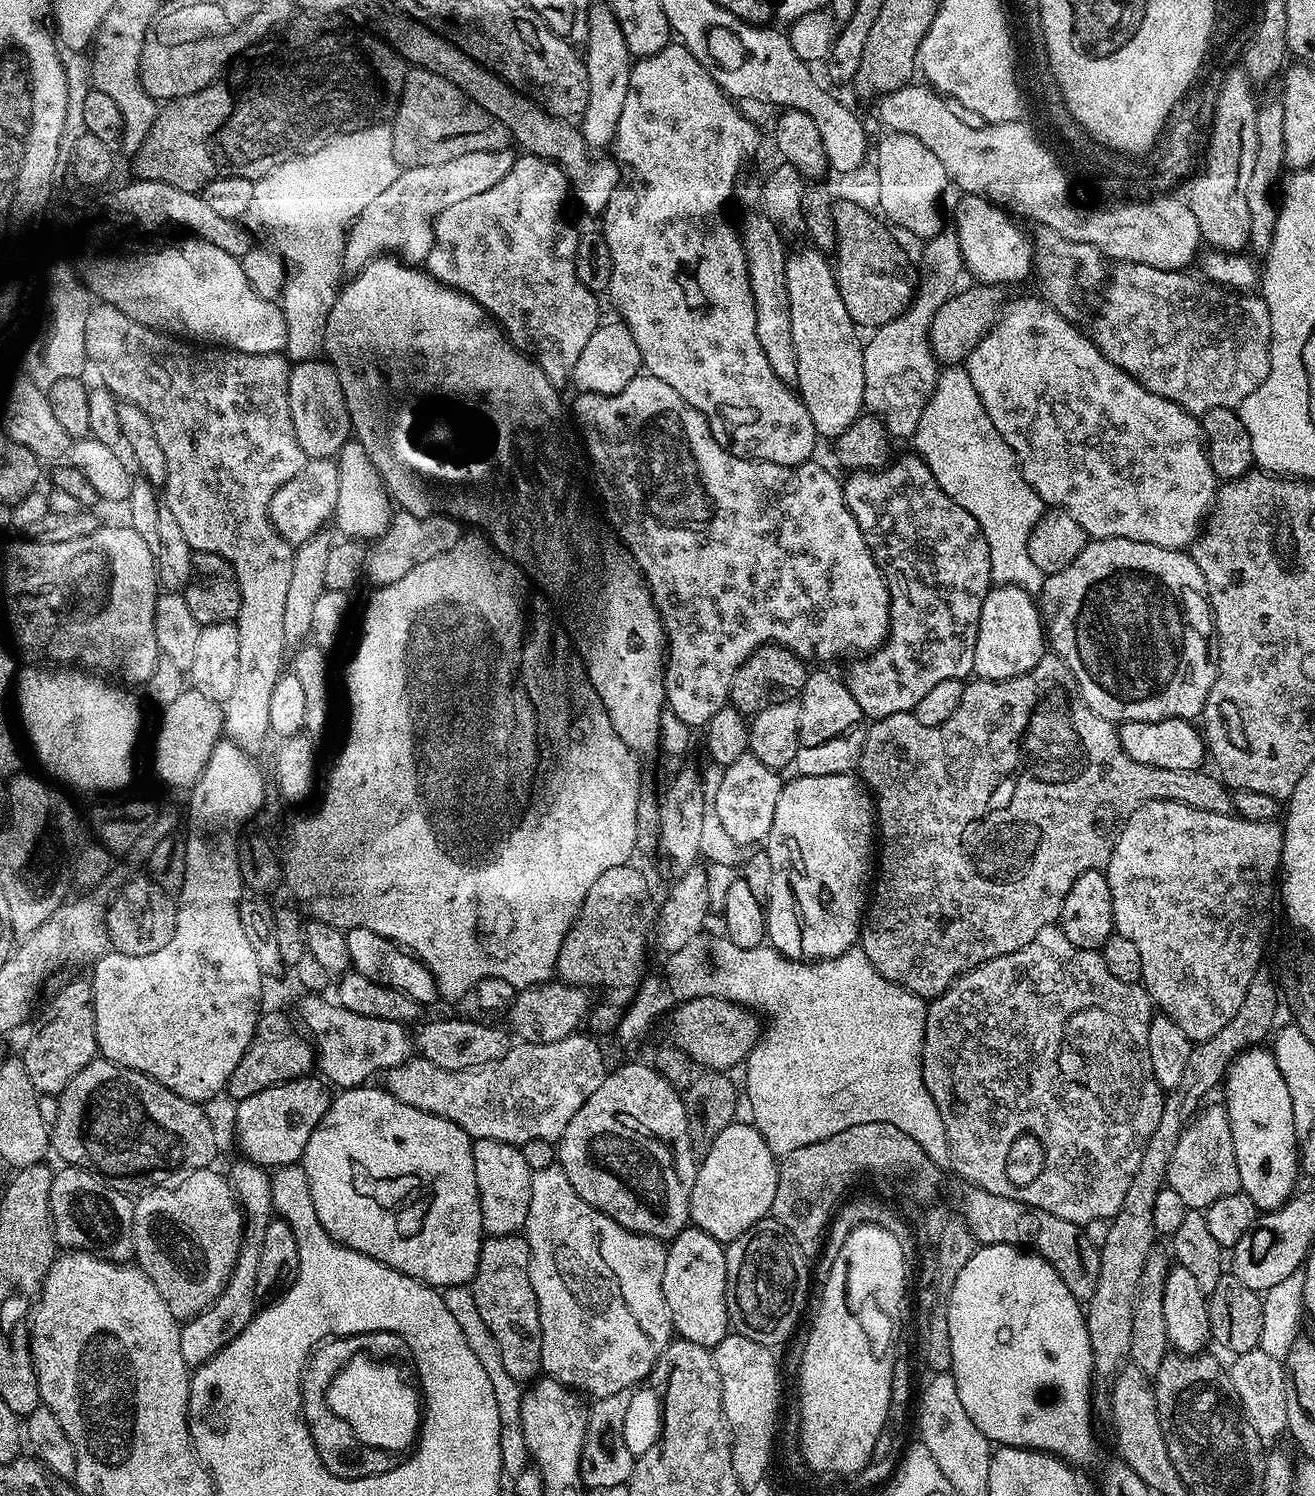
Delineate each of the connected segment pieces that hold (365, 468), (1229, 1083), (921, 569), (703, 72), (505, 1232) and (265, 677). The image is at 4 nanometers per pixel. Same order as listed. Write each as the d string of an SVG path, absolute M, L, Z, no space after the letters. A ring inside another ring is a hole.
M349 438L335 456L338 466L338 506L334 525L341 537L350 540L371 542L381 536L394 515L394 500L388 495L386 486L366 450L355 438Z
M1257 1046L1236 1057L1222 1081L1223 1088L1222 1104L1228 1109L1240 1191L1254 1201L1261 1213L1272 1212L1291 1200L1298 1188L1298 1137L1286 1078L1282 1078L1282 1070L1278 1070L1278 1062L1271 1051Z
M911 455L904 456L901 460L893 459L891 463L879 470L870 472L853 471L849 475L852 477L843 481L844 497L848 503L848 509L854 514L854 518L866 538L868 548L871 550L873 558L876 559L876 565L880 568L880 573L883 574L884 581L888 584L888 593L892 599L892 622L888 630L888 639L884 641L884 647L876 649L867 658L861 659L864 661L861 664L854 665L849 676L846 676L848 689L854 694L858 706L862 706L865 717L871 718L873 721L894 714L912 712L918 706L918 702L922 702L922 698L926 698L927 692L934 690L934 686L938 686L938 682L964 680L973 675L974 650L976 649L976 639L980 629L982 602L987 598L990 589L993 587L990 546L986 542L986 534L982 534L982 526L978 526L974 514L962 510L962 506L958 506L958 502L954 502L954 498L950 498L950 494L946 494L946 490L942 490L942 486L938 486L938 482L927 462L921 459L919 455Z
M670 42L656 56L642 56L633 63L630 74L630 90L626 94L626 106L622 106L622 118L618 122L618 130L614 141L620 156L632 167L634 175L640 179L640 189L636 192L636 201L632 208L620 212L604 228L603 243L608 245L608 253L612 258L612 283L610 292L616 295L620 303L623 323L640 341L640 355L646 361L646 368L651 375L664 380L690 406L694 406L703 416L711 418L717 425L724 427L728 435L727 443L739 455L749 460L761 460L787 468L797 468L799 464L809 463L816 452L818 437L816 427L806 410L803 400L795 391L792 392L785 381L778 378L770 366L770 358L766 358L766 350L762 348L758 322L756 321L756 299L752 293L750 274L748 273L748 255L744 249L744 237L741 229L728 217L728 203L736 192L736 179L740 176L740 167L756 152L760 144L760 132L752 120L747 120L736 108L731 96L724 95L724 89L718 86L715 75L691 52L679 42Z
M477 1140L472 1153L480 1191L483 1226L488 1236L511 1236L519 1233L530 1214L530 1194L534 1171L527 1164L521 1149L514 1144Z
M96 302L91 305L88 317L86 318L85 330L85 354L87 363L100 375L100 384L113 393L123 403L133 404L141 408L154 422L154 434L158 434L158 442L162 446L162 454L166 454L166 482L162 486L163 503L174 514L174 519L178 522L178 527L182 529L182 535L186 542L190 542L193 553L209 552L210 554L220 555L233 570L236 576L237 588L240 591L240 609L238 610L234 623L238 630L238 675L234 681L234 690L223 701L224 710L224 736L234 741L242 750L256 754L259 748L267 740L270 740L272 727L270 726L270 697L274 694L274 686L278 678L286 668L286 645L282 634L282 621L284 619L286 593L290 586L290 574L294 570L294 548L287 544L274 530L274 526L268 517L268 503L270 498L302 466L308 461L307 454L298 446L298 438L294 434L294 422L290 418L290 402L288 401L288 373L290 371L290 361L287 355L271 352L270 354L246 354L245 352L234 352L219 346L193 346L183 339L167 335L157 329L142 326L142 322L134 322L122 310L103 302Z

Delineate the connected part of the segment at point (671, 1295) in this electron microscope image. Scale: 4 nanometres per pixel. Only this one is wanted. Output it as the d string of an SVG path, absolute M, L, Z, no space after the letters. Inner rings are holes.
M695 1226L683 1228L678 1235L672 1237L667 1245L666 1274L662 1274L662 1290L666 1298L666 1306L670 1306L670 1318L675 1335L681 1340L689 1340L698 1346L712 1350L718 1342L722 1342L730 1332L728 1319L728 1283L726 1282L725 1245L715 1240L706 1230Z

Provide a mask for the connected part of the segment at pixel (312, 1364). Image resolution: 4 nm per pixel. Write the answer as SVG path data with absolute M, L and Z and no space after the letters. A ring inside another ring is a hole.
M342 1336L329 1338L317 1344L312 1350L312 1355L308 1357L308 1363L304 1365L304 1373L300 1379L300 1412L304 1415L304 1425L308 1428L310 1438L325 1466L336 1476L347 1480L381 1476L394 1467L393 1453L384 1452L380 1448L368 1448L358 1438L358 1434L350 1430L350 1422L338 1418L338 1414L330 1410L330 1382L334 1382L334 1378L346 1366L346 1362L350 1362L353 1356L361 1355L360 1342L360 1336Z

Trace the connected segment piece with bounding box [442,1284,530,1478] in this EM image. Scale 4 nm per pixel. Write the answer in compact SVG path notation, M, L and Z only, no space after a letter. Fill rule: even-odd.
M459 1284L453 1288L443 1289L442 1295L446 1302L446 1310L450 1310L450 1314L454 1314L454 1322L458 1322L458 1326L462 1326L462 1334L466 1338L466 1342L470 1342L470 1350L474 1350L474 1354L478 1354L478 1362L482 1362L486 1374L490 1374L490 1386L494 1386L494 1402L498 1402L503 1475L515 1478L530 1466L526 1434L522 1434L522 1398L525 1389L522 1387L521 1381L510 1378L506 1366L502 1366L502 1354L498 1350L498 1342L494 1342L494 1334L490 1334L490 1326L486 1326L486 1322L482 1322L482 1314L478 1314L478 1302L474 1302L471 1287Z

